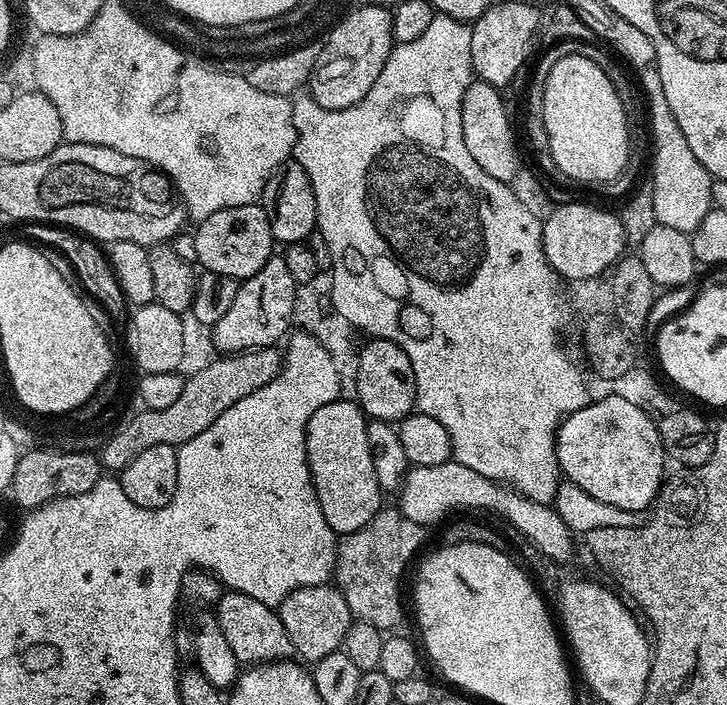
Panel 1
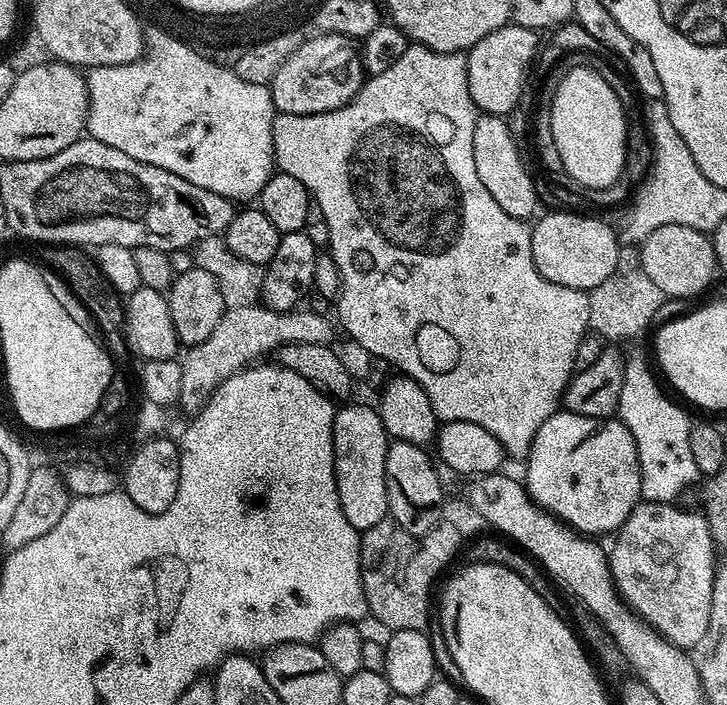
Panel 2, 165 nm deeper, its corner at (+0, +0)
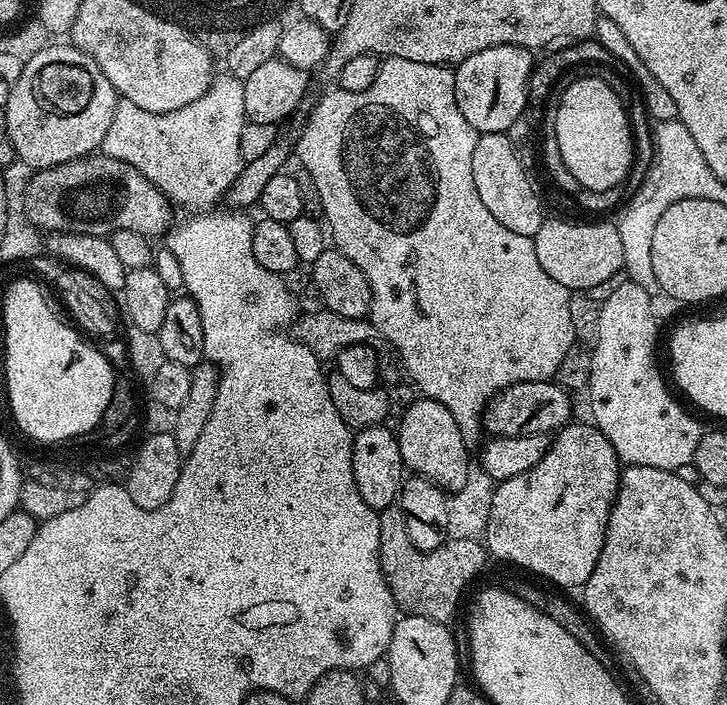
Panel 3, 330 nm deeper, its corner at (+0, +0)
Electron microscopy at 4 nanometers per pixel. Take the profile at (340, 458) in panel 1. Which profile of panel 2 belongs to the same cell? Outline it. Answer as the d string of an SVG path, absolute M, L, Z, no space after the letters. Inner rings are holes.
M348 404L337 407L336 417L332 426L332 437L334 438L334 474L336 475L336 485L338 486L338 498L342 502L342 514L346 514L346 522L350 522L350 526L354 526L357 532L363 534L366 530L370 530L370 526L378 526L378 522L382 522L388 516L388 499L386 498L386 450L390 443L388 431L382 426L382 418L379 411L375 407L372 408L368 404Z

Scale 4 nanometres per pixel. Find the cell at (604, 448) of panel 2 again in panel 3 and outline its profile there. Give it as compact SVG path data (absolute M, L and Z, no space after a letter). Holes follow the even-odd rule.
M576 422L567 423L552 436L552 445L546 450L546 454L542 454L542 462L538 462L538 466L531 468L528 474L518 474L518 478L502 480L495 485L493 490L493 502L490 504L489 522L482 537L483 543L486 545L487 555L489 557L497 556L498 559L505 560L506 563L513 564L516 568L525 568L526 571L533 572L533 574L528 573L533 577L545 576L545 578L549 580L549 582L547 581L549 585L557 584L557 586L552 585L557 589L579 589L590 578L590 574L598 562L598 554L602 554L602 546L606 538L606 526L610 518L612 503L616 501L616 495L618 494L621 471L622 461L620 456L614 450L614 446L610 446L610 438L606 438L606 434L602 434L600 428L597 428L596 425L591 422L585 422L585 424L576 424Z

